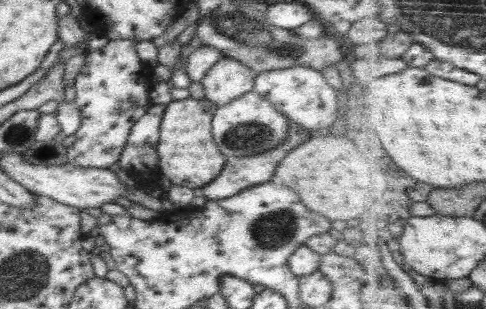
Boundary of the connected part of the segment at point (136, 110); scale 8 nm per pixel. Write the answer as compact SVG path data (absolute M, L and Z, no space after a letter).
M110 40L102 49L90 52L87 51L86 61L74 80L74 87L77 91L74 103L80 111L81 125L75 133L75 141L66 148L69 165L76 167L108 169L117 161L120 161L121 153L131 128L154 104L150 97L150 90L153 88L155 79L153 69L143 63L137 56L136 44L130 40Z

